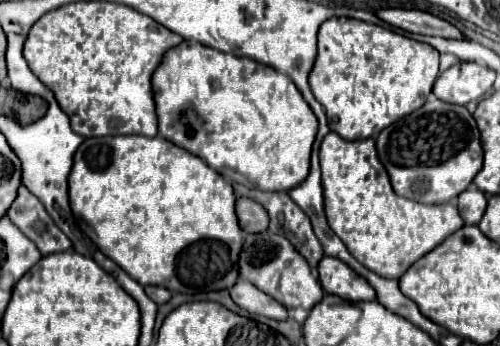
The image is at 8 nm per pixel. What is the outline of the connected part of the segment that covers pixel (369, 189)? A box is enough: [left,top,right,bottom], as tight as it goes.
[319,131,463,279]

